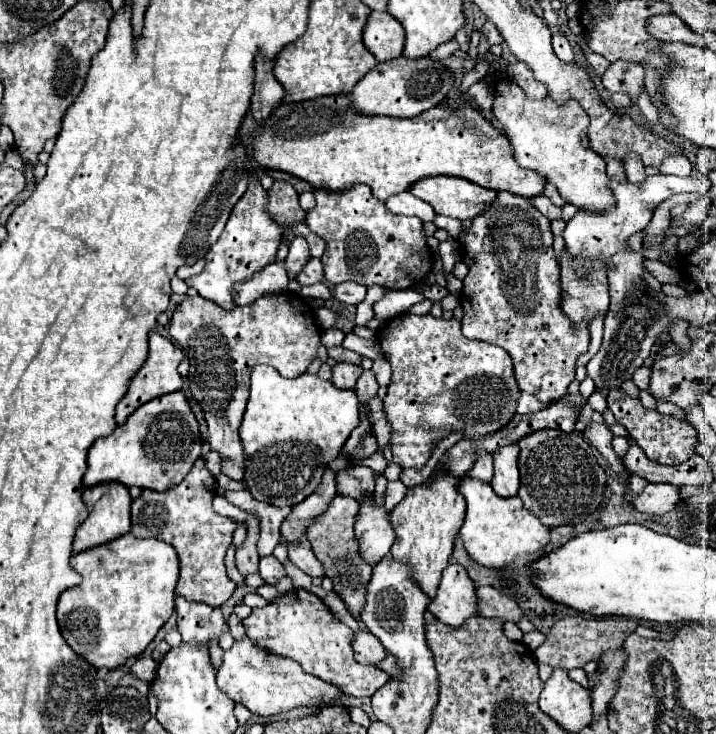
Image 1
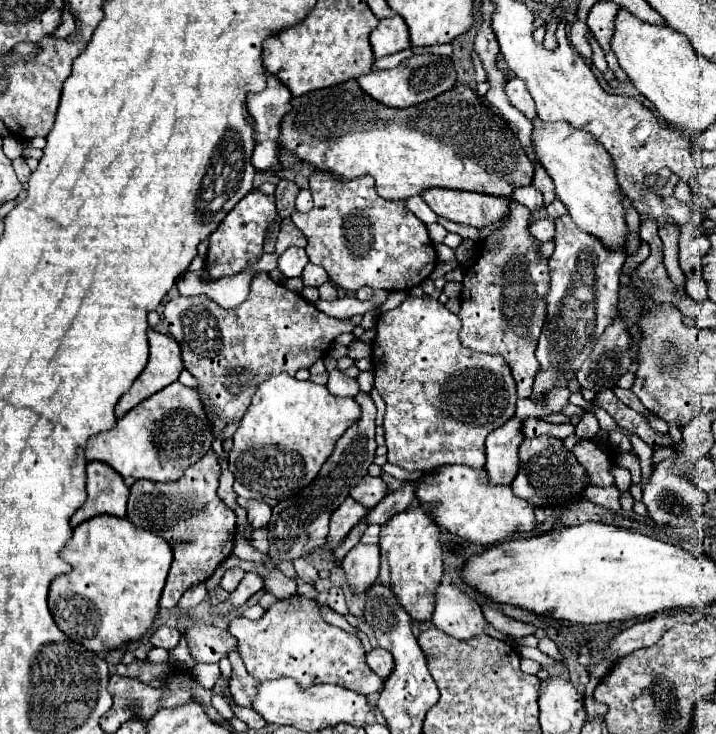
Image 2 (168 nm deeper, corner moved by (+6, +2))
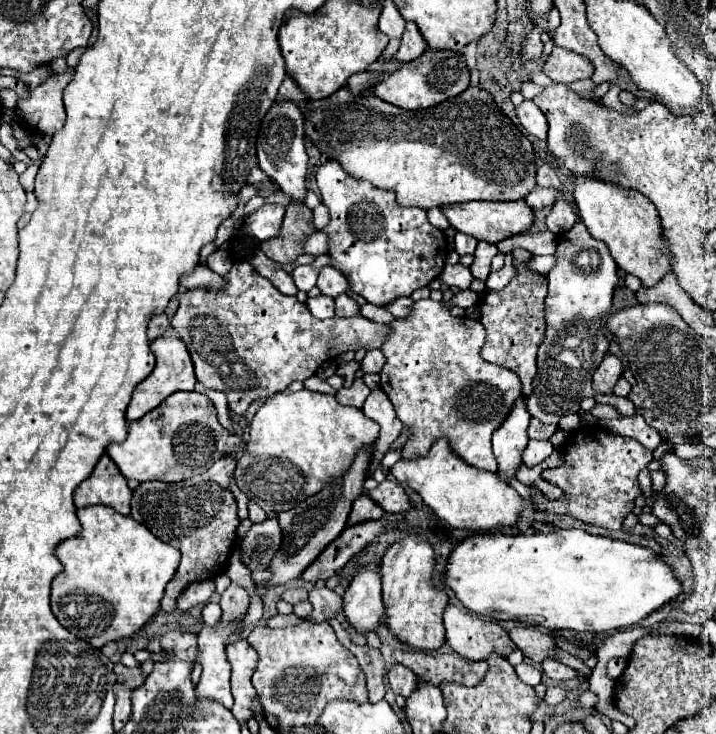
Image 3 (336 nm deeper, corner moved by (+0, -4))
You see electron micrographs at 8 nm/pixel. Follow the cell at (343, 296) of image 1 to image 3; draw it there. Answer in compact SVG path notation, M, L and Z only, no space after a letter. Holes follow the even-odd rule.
M404 297L404 299L396 299L394 301L394 305L390 303L390 305L386 305L386 309L390 309L390 313L392 315L396 315L396 317L404 317L406 313L410 313L410 307L412 307L412 299L410 297Z

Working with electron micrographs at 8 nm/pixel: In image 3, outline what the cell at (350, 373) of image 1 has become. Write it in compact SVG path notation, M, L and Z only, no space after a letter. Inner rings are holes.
M356 377L350 387L342 387L342 389L336 393L336 399L338 399L342 405L350 405L350 407L362 409L362 405L364 405L364 401L366 401L368 395L370 395L370 389L368 389L366 383L362 381L362 377Z

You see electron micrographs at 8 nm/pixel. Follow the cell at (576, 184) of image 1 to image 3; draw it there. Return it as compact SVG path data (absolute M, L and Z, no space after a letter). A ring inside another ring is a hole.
M574 177L574 199L588 233L594 239L604 241L616 265L622 271L636 275L642 281L642 287L652 287L670 271L670 253L666 251L666 239L662 239L658 211L642 193L588 177Z

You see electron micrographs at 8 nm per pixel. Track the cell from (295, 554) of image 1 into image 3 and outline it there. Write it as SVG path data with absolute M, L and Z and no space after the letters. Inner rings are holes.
M312 587L310 591L310 603L314 607L312 615L308 617L312 623L322 623L322 621L328 621L332 617L336 617L342 609L342 597L326 587L322 589L316 589Z

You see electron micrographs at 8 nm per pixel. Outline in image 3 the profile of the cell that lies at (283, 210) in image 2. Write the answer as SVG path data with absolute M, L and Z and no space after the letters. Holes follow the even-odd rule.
M290 203L278 237L262 243L262 251L272 261L278 261L282 265L294 263L304 253L302 239L306 235L314 235L314 231L318 231L318 229L312 223L312 211L306 205Z

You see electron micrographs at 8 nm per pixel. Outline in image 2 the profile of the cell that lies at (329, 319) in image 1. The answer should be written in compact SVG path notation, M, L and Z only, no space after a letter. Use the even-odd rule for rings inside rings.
M374 291L372 299L368 301L360 301L356 297L344 297L344 299L334 299L334 301L316 301L316 309L326 313L328 317L334 319L352 319L356 315L366 315L370 311L376 311L384 305L384 301L390 297L388 291Z

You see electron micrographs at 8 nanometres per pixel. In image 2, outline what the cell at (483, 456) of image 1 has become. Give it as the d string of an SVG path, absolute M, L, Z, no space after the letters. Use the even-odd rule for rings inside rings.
M406 297L396 309L386 311L376 323L376 341L372 345L372 361L376 389L386 403L384 437L388 447L388 463L406 471L422 471L458 463L482 469L486 463L486 437L508 423L516 409L516 385L506 361L500 355L484 355L464 347L458 339L460 319L440 301L430 297Z

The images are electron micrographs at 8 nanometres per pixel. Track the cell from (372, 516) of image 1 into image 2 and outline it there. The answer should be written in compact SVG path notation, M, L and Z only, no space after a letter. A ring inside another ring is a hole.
M360 541L342 559L342 569L346 571L348 583L354 591L366 591L368 585L372 585L372 581L378 579L380 547L376 543L368 545Z

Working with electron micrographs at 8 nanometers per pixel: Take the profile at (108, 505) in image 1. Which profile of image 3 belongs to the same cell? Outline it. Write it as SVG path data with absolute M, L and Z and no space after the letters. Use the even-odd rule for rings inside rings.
M104 453L92 475L74 491L78 509L88 505L108 505L122 515L130 513L132 491L116 463Z

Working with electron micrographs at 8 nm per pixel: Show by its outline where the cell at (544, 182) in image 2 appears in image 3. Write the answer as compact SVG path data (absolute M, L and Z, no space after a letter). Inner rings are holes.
M557 200L550 214L546 217L546 225L555 235L564 235L575 224L577 217L571 205L565 200Z

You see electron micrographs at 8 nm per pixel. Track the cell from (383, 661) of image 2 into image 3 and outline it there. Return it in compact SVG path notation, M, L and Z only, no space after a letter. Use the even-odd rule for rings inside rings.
M398 663L392 669L388 669L388 681L394 693L402 697L410 697L412 691L416 691L418 687L418 677L408 667L398 665Z

